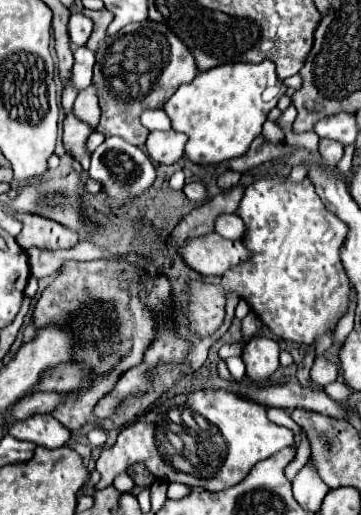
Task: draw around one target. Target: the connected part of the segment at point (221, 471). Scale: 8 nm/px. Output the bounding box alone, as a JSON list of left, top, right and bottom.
[96,389,294,491]

